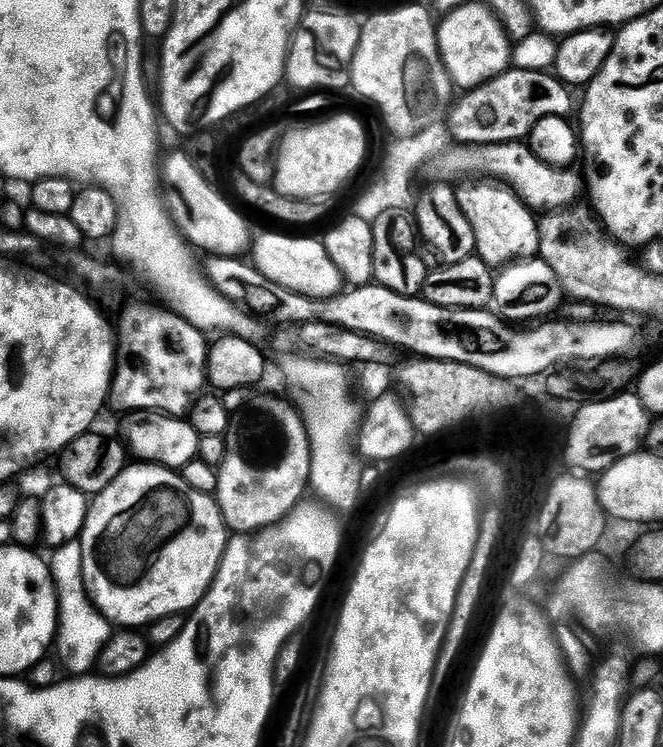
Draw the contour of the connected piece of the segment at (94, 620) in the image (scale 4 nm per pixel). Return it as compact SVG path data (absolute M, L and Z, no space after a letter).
M79 539L65 542L50 556L52 581L56 587L56 639L54 652L58 664L65 673L79 678L96 668L96 659L102 654L106 642L114 635L113 625L96 609L92 595L84 581L82 570L82 546Z

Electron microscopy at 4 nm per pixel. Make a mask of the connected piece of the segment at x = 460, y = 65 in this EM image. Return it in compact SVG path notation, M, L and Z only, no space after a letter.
M465 2L462 7L447 13L439 21L436 41L440 44L440 61L444 64L453 85L460 90L471 90L487 80L494 79L495 76L502 75L509 71L513 63L513 45L496 16L484 2Z

